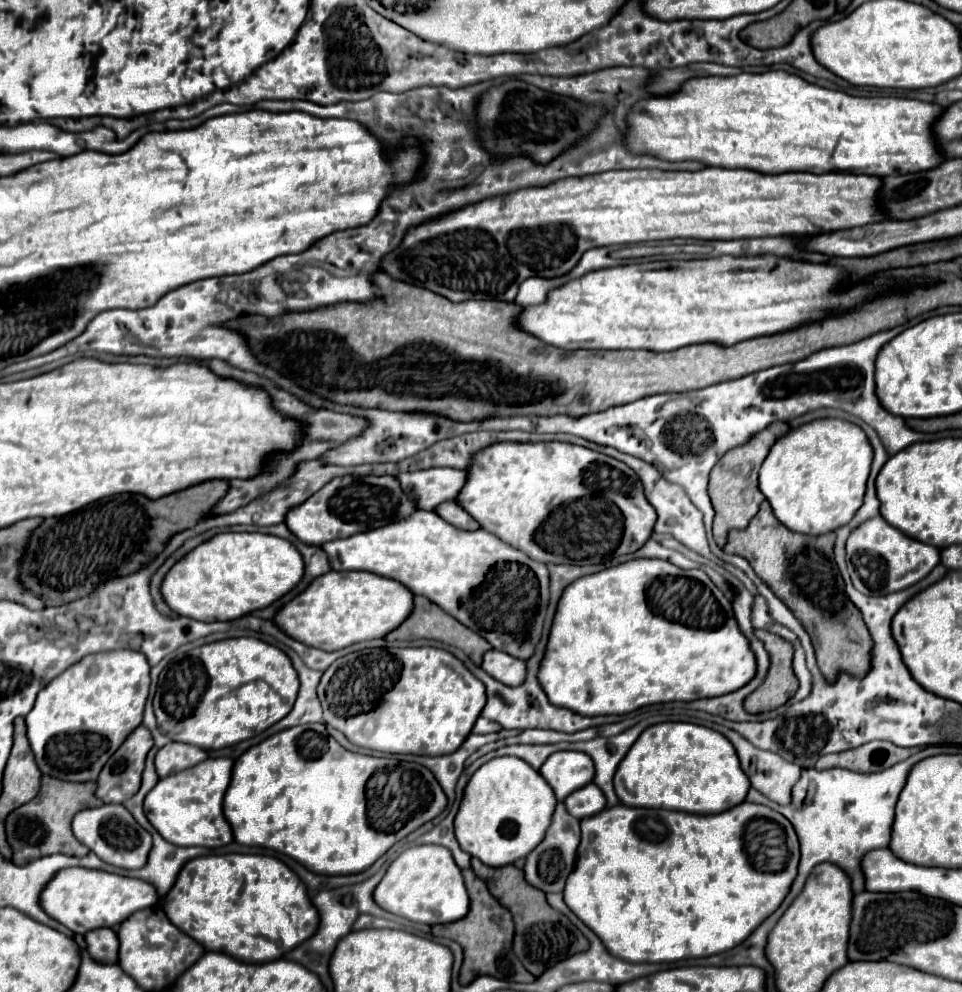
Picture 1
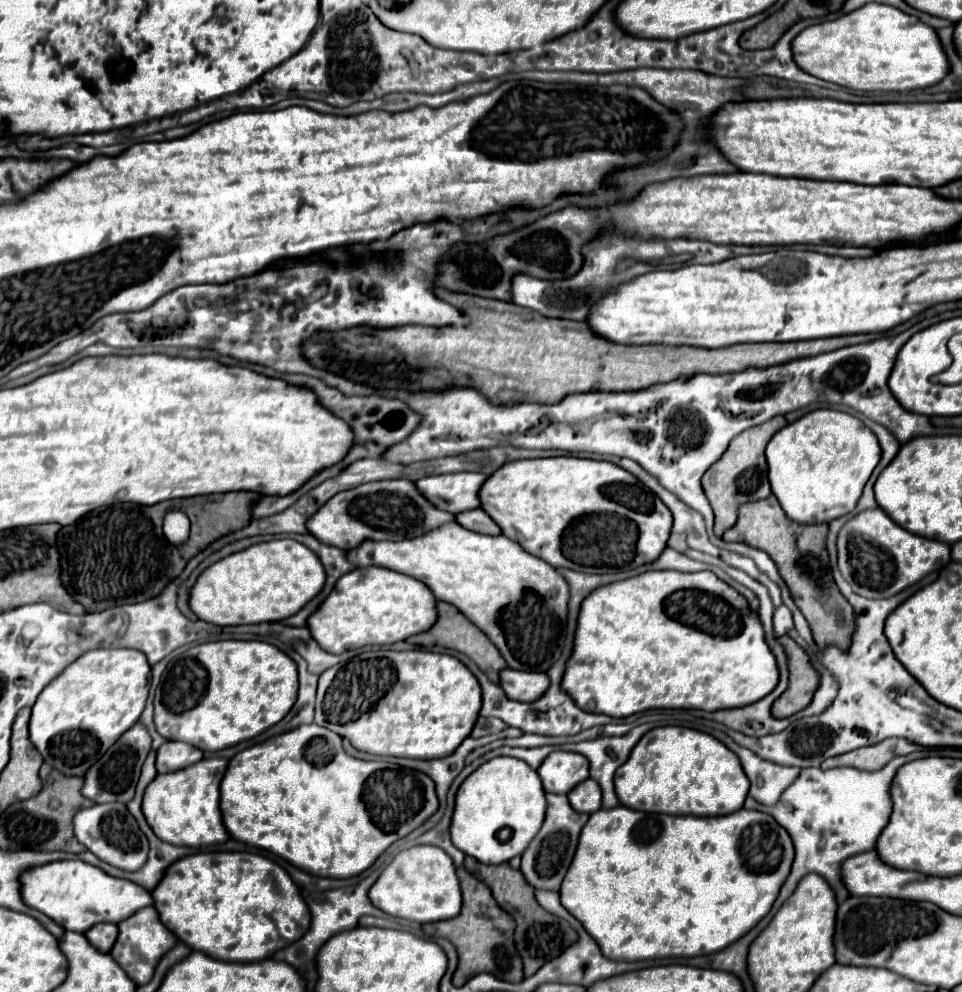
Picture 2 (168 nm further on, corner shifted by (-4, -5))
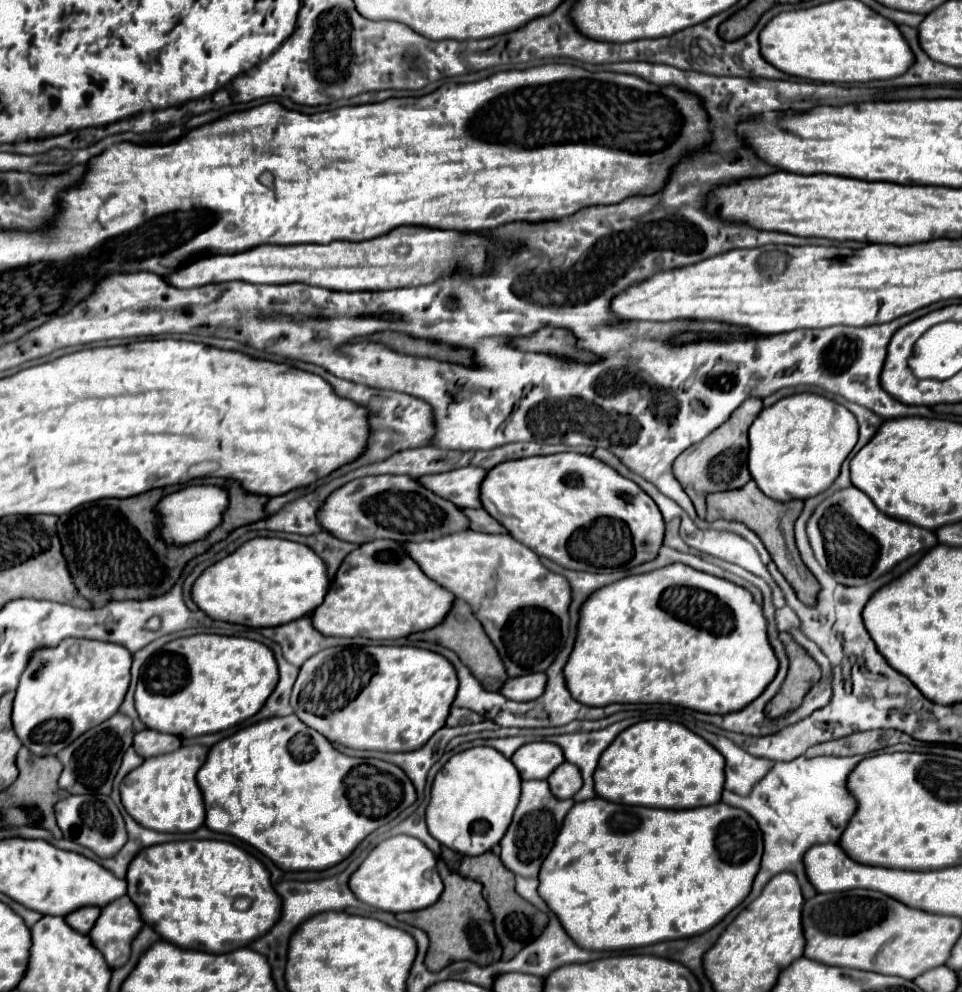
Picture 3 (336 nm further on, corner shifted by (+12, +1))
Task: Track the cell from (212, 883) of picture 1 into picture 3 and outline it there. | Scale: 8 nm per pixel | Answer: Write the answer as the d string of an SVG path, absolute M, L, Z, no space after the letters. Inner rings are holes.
M188 839L188 841L172 841L152 845L142 849L126 873L128 881L128 897L132 897L134 905L140 911L140 917L146 925L150 925L164 941L174 943L184 949L200 949L206 953L228 953L232 949L246 947L254 939L262 937L270 931L270 927L280 917L280 897L270 885L270 875L266 867L248 851L214 839ZM238 897L248 897L252 901L248 911L236 911L234 901Z

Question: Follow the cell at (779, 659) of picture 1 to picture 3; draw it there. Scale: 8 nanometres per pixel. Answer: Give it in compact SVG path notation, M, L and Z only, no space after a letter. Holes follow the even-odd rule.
M780 633L780 639L786 647L786 653L790 659L790 669L788 669L788 677L786 677L780 693L766 705L766 717L770 717L770 719L778 719L778 717L798 709L804 695L814 685L814 677L816 677L816 683L822 677L818 663L792 639L790 633Z

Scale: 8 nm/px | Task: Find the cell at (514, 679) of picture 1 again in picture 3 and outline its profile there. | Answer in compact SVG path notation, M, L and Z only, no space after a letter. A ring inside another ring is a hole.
M530 673L528 677L514 677L504 683L500 691L504 697L512 701L534 701L546 689L546 673Z

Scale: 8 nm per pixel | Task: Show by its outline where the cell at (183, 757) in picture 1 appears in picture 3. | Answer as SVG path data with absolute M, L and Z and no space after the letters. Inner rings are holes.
M144 729L144 731L138 731L134 735L134 749L144 759L156 757L156 755L162 755L162 753L172 753L180 745L182 745L180 737L160 733L160 731L152 731L152 729Z

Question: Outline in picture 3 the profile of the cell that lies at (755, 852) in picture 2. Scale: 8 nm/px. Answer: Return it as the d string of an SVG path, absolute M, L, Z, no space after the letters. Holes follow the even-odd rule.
M594 797L588 801L574 803L570 809L568 817L564 819L564 825L556 837L556 843L548 857L544 859L540 867L540 885L538 893L550 907L550 911L560 919L564 931L584 949L594 949L594 951L618 951L618 949L634 949L634 947L644 947L660 941L670 941L670 939L682 939L682 937L692 937L698 933L708 931L714 927L720 919L724 919L736 905L744 901L744 897L750 893L752 881L760 869L760 859L762 859L762 833L756 825L756 821L742 809L716 803L708 807L696 807L696 809L650 809L650 807L630 807L630 805L618 805L604 801L602 797Z

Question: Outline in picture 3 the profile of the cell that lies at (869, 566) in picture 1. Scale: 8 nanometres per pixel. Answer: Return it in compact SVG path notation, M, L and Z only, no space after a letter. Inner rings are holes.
M854 485L826 497L810 515L806 533L816 561L842 585L864 585L878 579L896 563L938 543L932 531L884 515Z

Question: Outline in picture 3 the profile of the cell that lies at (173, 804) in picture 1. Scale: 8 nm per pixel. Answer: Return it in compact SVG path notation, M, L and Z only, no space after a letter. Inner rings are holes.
M184 745L176 749L176 753L164 753L160 757L146 759L140 767L132 769L122 785L120 797L124 809L136 819L140 825L154 831L168 833L190 833L204 825L204 801L202 793L196 785L196 773L206 761L208 747L202 745Z

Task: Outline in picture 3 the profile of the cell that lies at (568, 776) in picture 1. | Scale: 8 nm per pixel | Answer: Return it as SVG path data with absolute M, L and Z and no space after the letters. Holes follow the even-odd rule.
M548 741L526 743L512 755L512 763L520 771L522 779L548 779L548 775L562 761L564 761L562 749Z

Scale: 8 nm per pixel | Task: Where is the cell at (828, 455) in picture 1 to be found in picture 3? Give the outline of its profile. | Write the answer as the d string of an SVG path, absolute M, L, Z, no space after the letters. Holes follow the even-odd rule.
M794 393L764 407L750 425L748 469L756 485L776 501L814 497L826 491L858 441L858 423L844 405L816 395Z

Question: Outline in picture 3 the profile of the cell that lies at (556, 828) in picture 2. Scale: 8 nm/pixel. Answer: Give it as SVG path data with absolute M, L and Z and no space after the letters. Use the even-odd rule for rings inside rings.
M522 781L522 795L520 803L514 811L514 819L500 841L502 863L514 873L522 877L538 877L540 865L550 853L556 835L560 833L562 821L570 807L574 805L574 799L558 799L552 795L548 781Z

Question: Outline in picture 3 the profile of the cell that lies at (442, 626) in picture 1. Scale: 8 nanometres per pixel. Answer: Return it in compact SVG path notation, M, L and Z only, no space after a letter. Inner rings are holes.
M458 599L458 601L454 603L454 609L452 609L452 613L448 615L448 619L446 619L444 623L440 623L440 625L434 627L434 629L416 633L416 639L430 641L430 643L438 643L438 645L442 645L442 647L452 649L452 651L460 657L460 661L462 661L464 665L468 665L470 673L472 673L472 675L482 683L482 687L488 689L488 691L500 691L502 685L504 685L506 679L508 679L508 673L506 673L506 669L504 669L504 663L502 663L502 659L500 659L496 647L494 647L492 641L488 639L488 635L486 635L482 623L476 621L476 615L474 615L472 607L470 607L466 601L462 601L462 599Z

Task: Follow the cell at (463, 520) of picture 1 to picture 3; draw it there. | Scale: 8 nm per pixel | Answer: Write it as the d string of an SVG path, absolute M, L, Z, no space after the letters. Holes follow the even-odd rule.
M464 509L464 513L468 513L470 527L474 531L482 531L482 533L506 533L506 529L494 517L490 517L486 509Z

